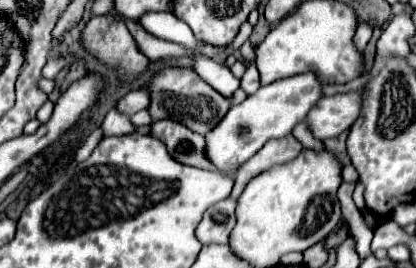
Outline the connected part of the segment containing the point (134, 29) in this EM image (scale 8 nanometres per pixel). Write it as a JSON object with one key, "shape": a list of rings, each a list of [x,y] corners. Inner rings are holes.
{"shape":[[[125,21],[131,35],[135,37],[141,53],[145,53],[149,59],[163,59],[163,57],[187,57],[187,51],[179,49],[179,45],[173,45],[169,41],[161,41],[157,37],[151,37],[151,33],[147,33],[137,21]]]}

